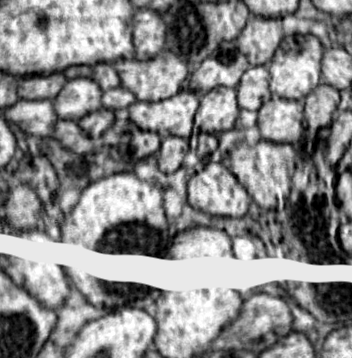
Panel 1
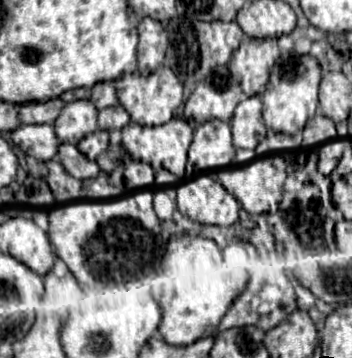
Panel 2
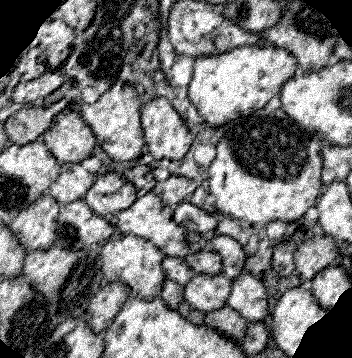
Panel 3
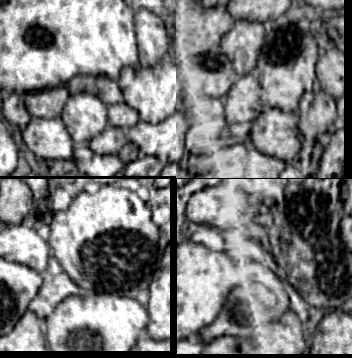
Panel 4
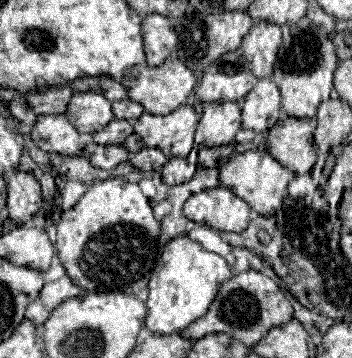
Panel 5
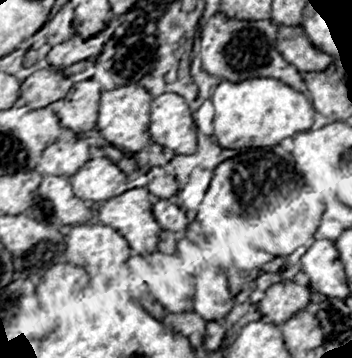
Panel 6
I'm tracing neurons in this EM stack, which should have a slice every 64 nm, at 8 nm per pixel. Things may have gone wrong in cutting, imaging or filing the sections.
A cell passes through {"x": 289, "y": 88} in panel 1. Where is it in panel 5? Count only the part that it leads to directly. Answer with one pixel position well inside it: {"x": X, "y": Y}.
{"x": 305, "y": 61}

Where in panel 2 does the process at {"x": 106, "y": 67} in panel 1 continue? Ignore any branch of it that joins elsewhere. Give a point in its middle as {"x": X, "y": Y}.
{"x": 103, "y": 96}

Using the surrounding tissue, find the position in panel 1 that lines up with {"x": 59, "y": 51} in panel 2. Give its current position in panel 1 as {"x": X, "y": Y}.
{"x": 65, "y": 21}

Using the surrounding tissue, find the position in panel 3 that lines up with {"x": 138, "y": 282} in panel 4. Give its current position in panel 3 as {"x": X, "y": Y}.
{"x": 268, "y": 120}

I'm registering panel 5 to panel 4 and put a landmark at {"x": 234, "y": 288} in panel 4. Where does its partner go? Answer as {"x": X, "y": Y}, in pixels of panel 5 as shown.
{"x": 227, "y": 286}

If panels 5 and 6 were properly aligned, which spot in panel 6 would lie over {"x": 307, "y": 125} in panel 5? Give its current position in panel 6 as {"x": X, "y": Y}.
{"x": 59, "y": 109}

